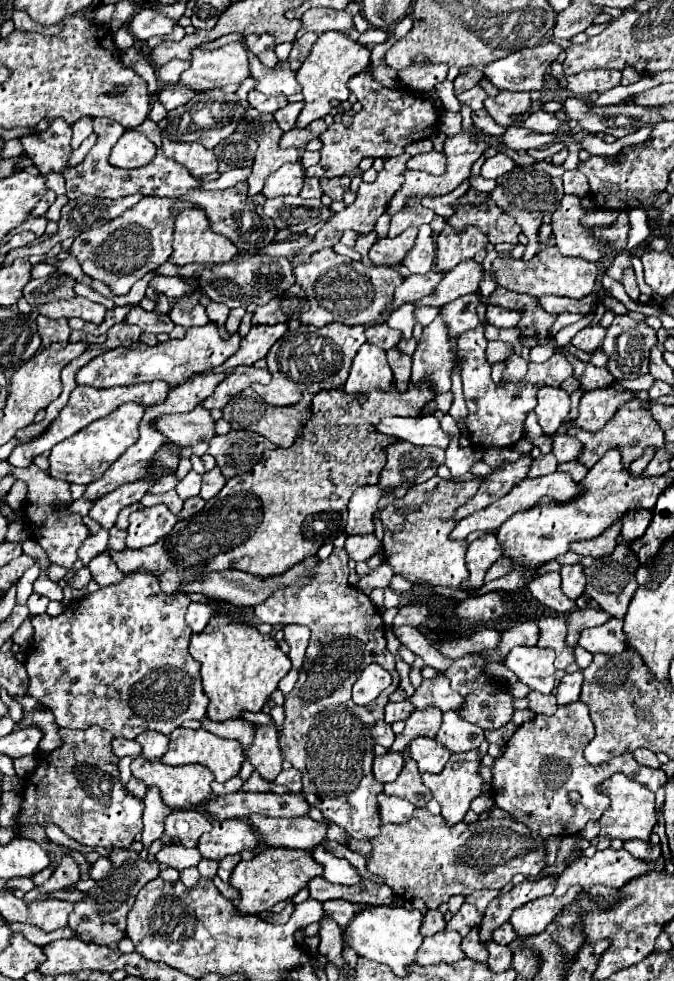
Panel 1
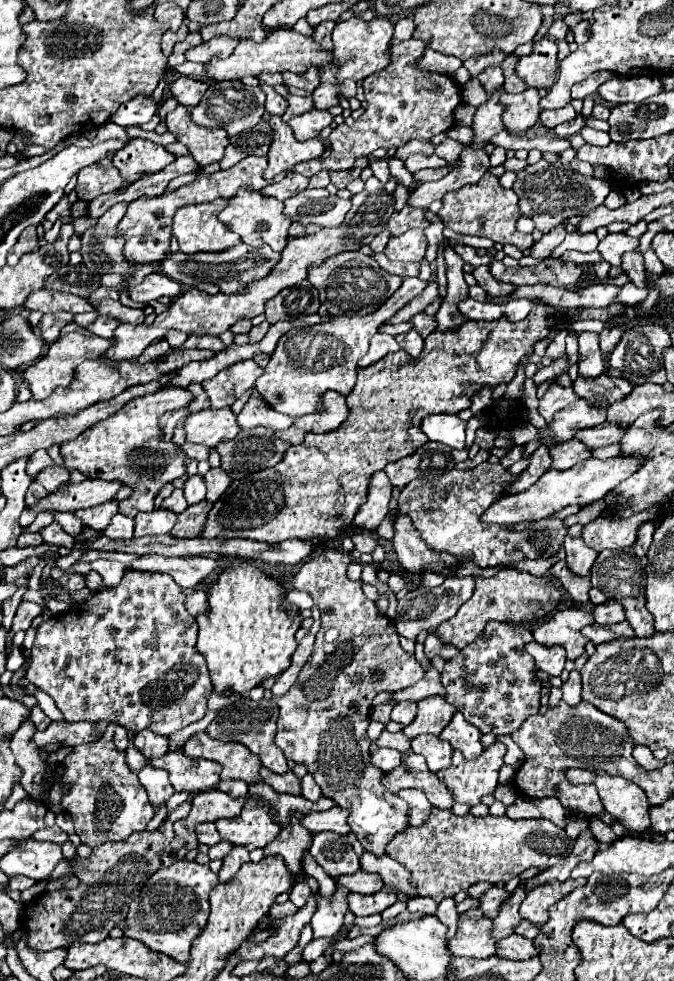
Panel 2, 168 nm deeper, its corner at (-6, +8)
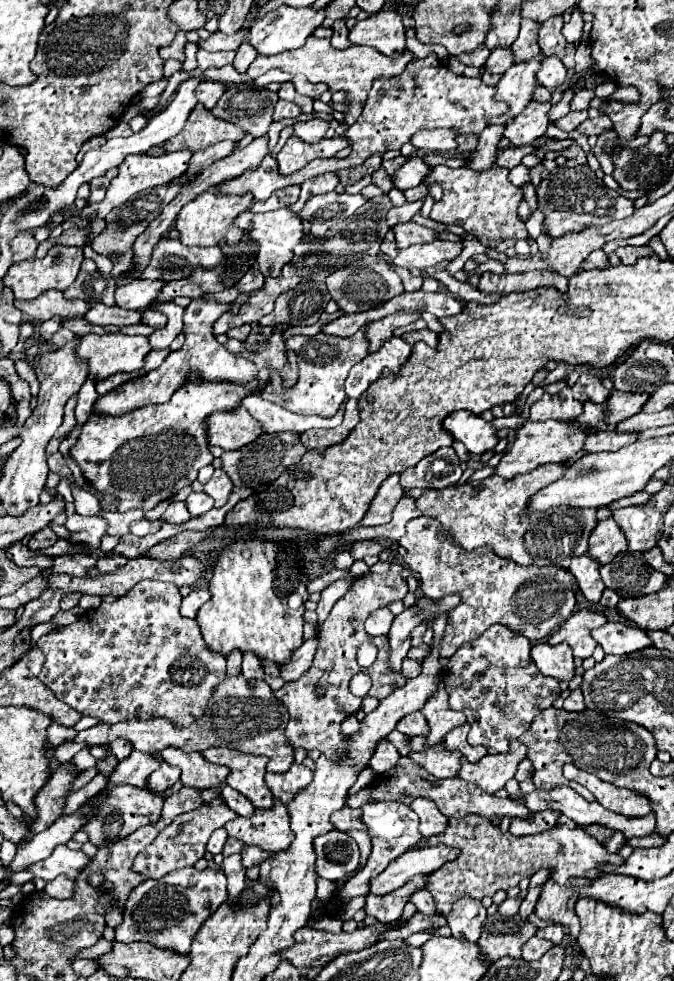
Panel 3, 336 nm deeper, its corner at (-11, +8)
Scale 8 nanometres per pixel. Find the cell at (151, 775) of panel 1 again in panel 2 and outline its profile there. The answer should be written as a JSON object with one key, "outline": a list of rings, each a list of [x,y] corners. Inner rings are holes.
{"outline":[[[168,752],[162,758],[150,760],[150,766],[170,772],[170,782],[176,792],[204,792],[218,784],[222,766],[212,760],[190,760],[182,752]]]}

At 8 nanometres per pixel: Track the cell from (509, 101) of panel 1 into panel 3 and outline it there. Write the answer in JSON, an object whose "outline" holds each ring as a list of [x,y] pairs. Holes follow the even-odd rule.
{"outline":[[[531,102],[511,124],[505,128],[505,138],[513,146],[525,146],[533,144],[537,138],[545,136],[547,124],[549,124],[549,102]]]}

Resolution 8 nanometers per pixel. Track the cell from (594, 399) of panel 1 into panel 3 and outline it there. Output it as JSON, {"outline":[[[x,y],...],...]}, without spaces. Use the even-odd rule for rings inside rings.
{"outline":[[[547,420],[543,424],[527,422],[523,428],[519,428],[515,432],[515,442],[503,454],[501,462],[495,466],[495,474],[505,480],[511,480],[519,474],[527,474],[527,472],[535,470],[537,466],[543,466],[549,462],[567,462],[583,448],[583,442],[585,442],[583,432],[575,432],[575,428],[571,428],[571,422],[567,422],[567,424],[555,422],[555,420]]]}

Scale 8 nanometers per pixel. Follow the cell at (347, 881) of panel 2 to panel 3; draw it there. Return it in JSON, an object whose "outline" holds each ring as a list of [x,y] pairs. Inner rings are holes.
{"outline":[[[435,844],[405,852],[403,856],[399,856],[399,860],[393,860],[385,868],[385,872],[381,872],[375,880],[371,880],[371,892],[373,894],[393,892],[395,888],[403,886],[411,876],[431,874],[437,868],[441,868],[445,862],[455,860],[457,856],[459,850],[445,844]]]}

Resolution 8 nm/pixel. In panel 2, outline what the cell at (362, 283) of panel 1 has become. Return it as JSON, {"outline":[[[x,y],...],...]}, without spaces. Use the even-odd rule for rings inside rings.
{"outline":[[[340,252],[330,256],[322,264],[312,264],[308,268],[308,280],[320,292],[320,304],[324,304],[330,316],[340,314],[370,314],[378,310],[402,284],[402,278],[396,274],[388,274],[384,268],[376,264],[372,256],[362,256],[358,252]]]}

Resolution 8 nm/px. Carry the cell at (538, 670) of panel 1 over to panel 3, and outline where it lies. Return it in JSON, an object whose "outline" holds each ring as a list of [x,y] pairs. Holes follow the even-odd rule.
{"outline":[[[547,642],[535,644],[531,648],[531,658],[543,676],[551,676],[559,682],[561,680],[569,682],[575,676],[573,652],[569,644],[557,644],[557,646],[551,646]]]}

